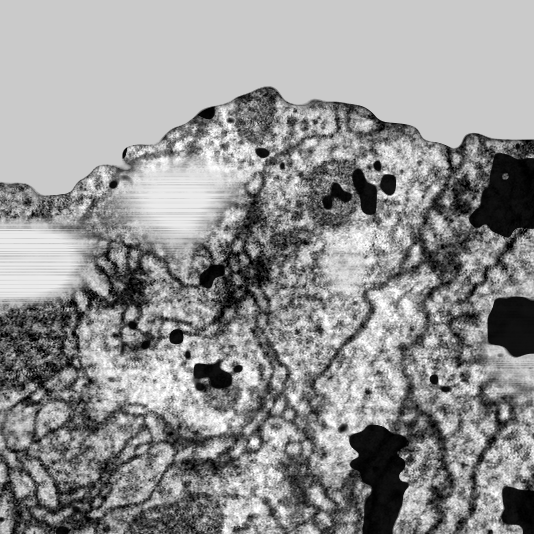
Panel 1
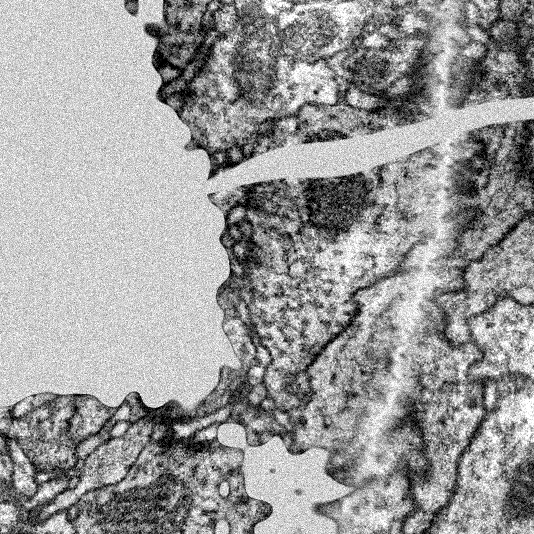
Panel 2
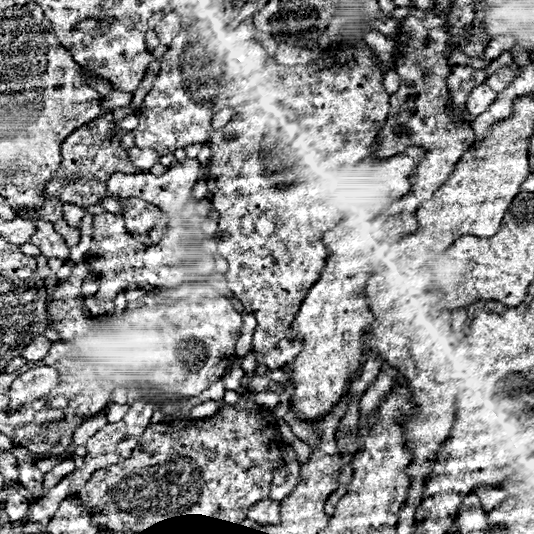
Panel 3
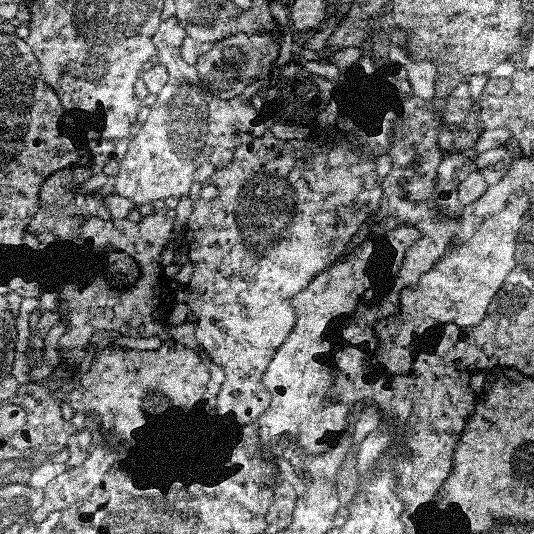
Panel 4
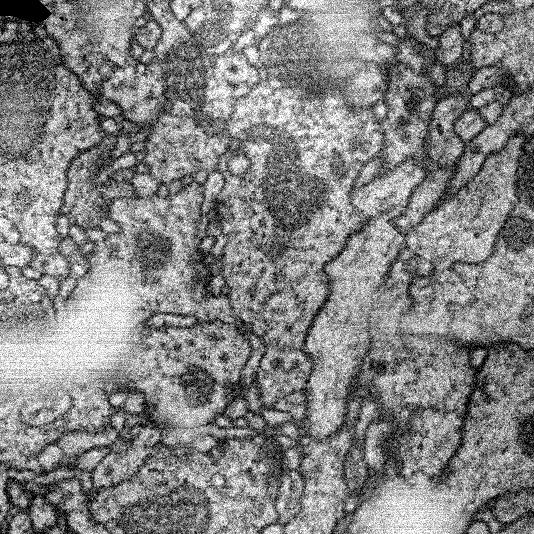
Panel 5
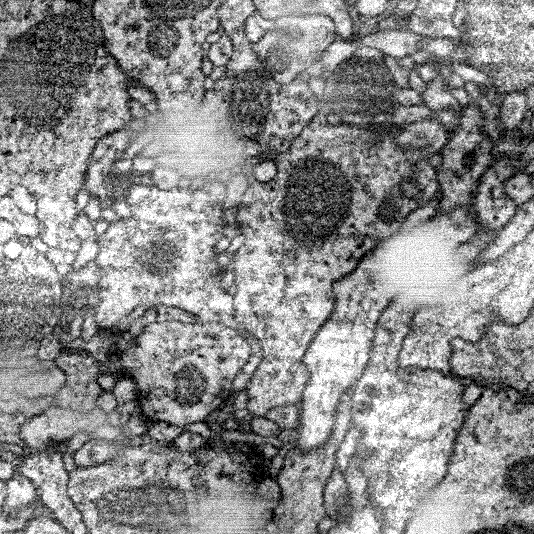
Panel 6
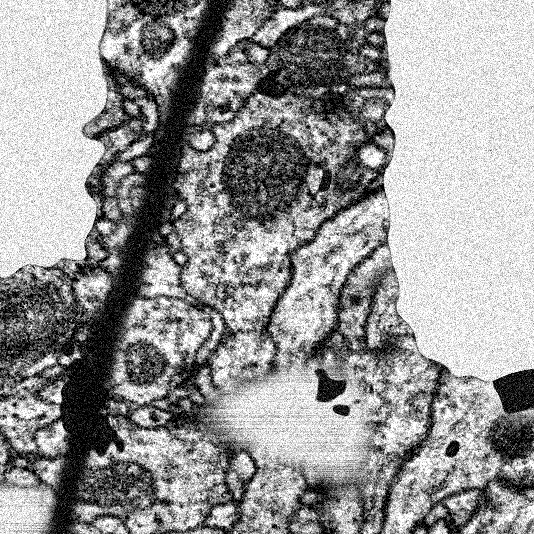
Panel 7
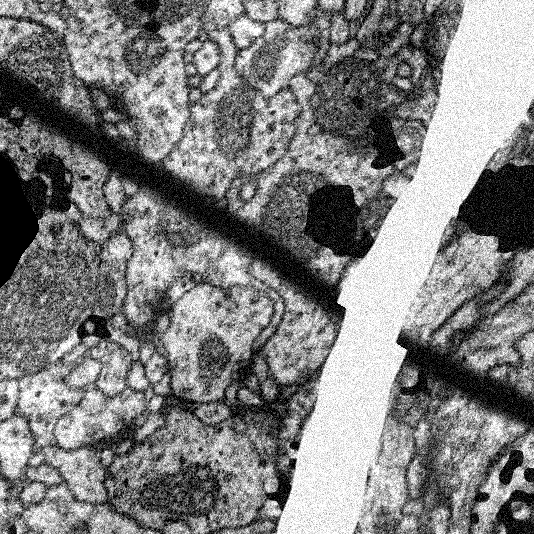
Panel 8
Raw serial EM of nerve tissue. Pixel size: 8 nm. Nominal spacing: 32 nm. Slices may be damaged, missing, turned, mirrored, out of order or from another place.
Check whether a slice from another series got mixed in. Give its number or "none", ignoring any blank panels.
none

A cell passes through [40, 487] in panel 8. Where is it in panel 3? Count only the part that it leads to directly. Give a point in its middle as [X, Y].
[17, 506]

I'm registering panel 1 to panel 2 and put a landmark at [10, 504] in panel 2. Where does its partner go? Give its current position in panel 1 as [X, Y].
[37, 524]

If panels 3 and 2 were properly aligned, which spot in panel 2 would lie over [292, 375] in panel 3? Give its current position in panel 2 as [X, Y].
[298, 423]

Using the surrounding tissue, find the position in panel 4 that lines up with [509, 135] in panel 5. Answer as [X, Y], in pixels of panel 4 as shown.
[509, 200]

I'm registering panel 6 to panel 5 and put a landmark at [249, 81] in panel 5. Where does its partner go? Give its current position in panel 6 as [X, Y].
[312, 113]

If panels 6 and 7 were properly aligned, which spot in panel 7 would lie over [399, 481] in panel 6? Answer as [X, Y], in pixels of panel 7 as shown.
[378, 448]

